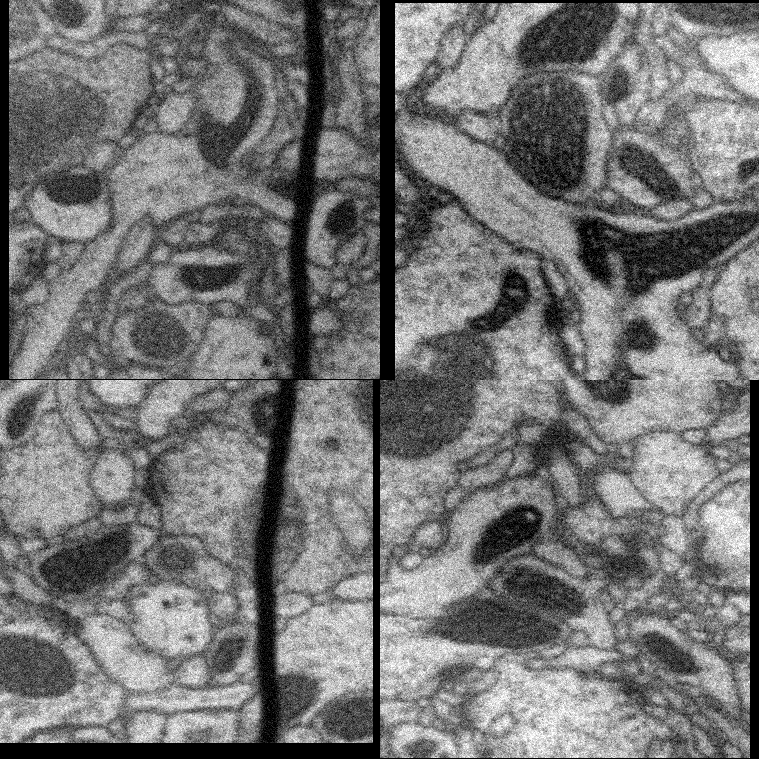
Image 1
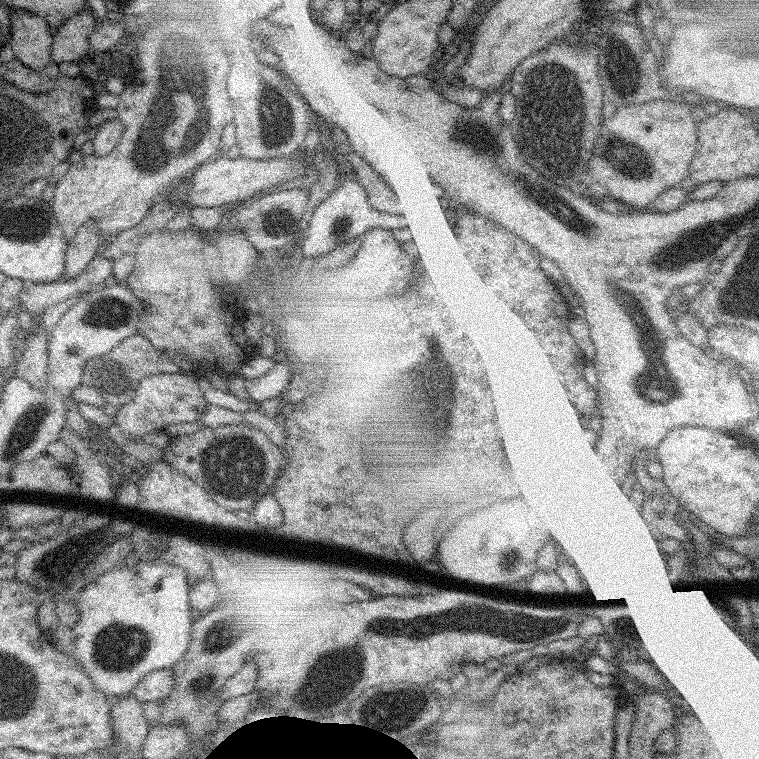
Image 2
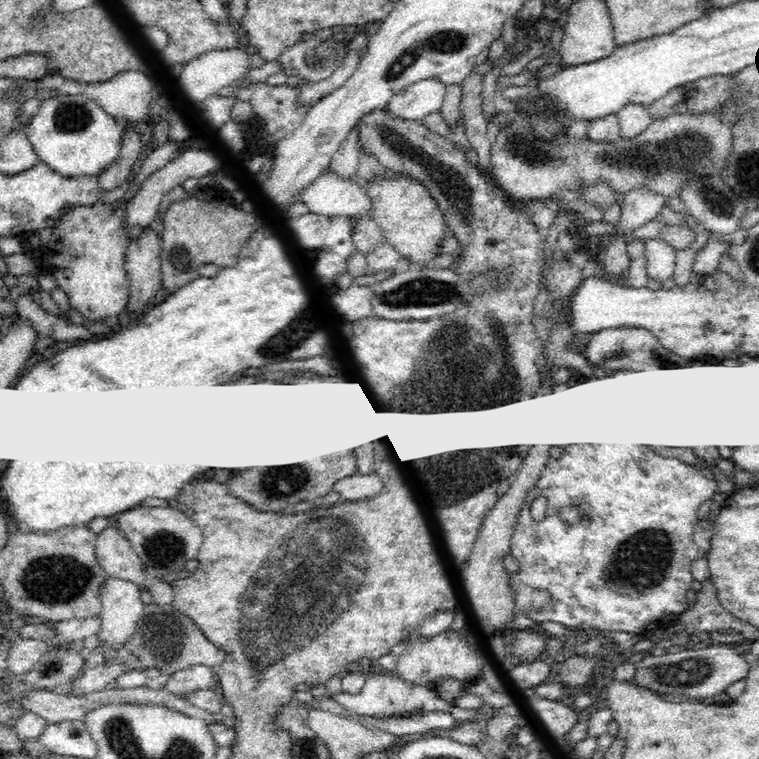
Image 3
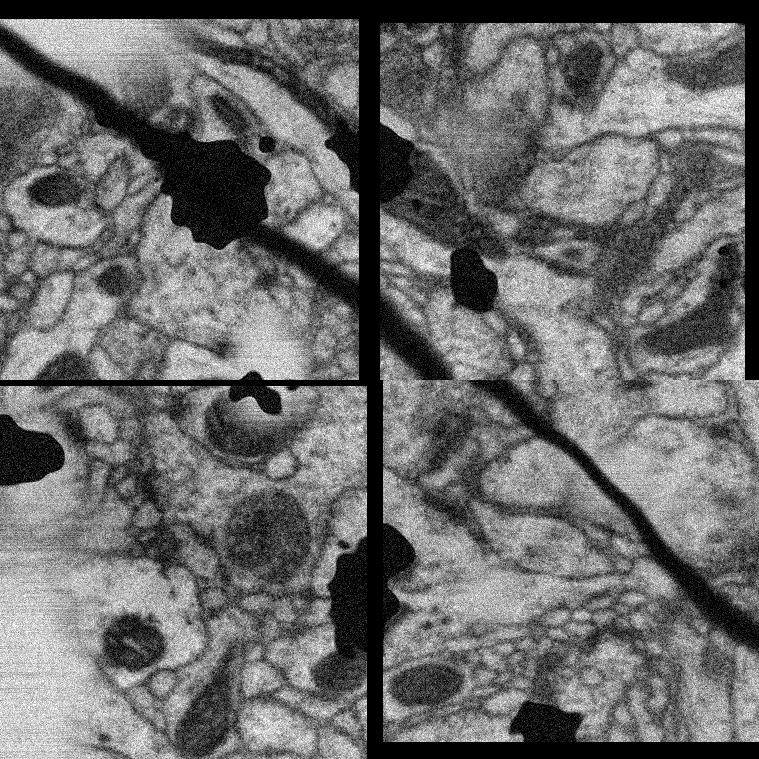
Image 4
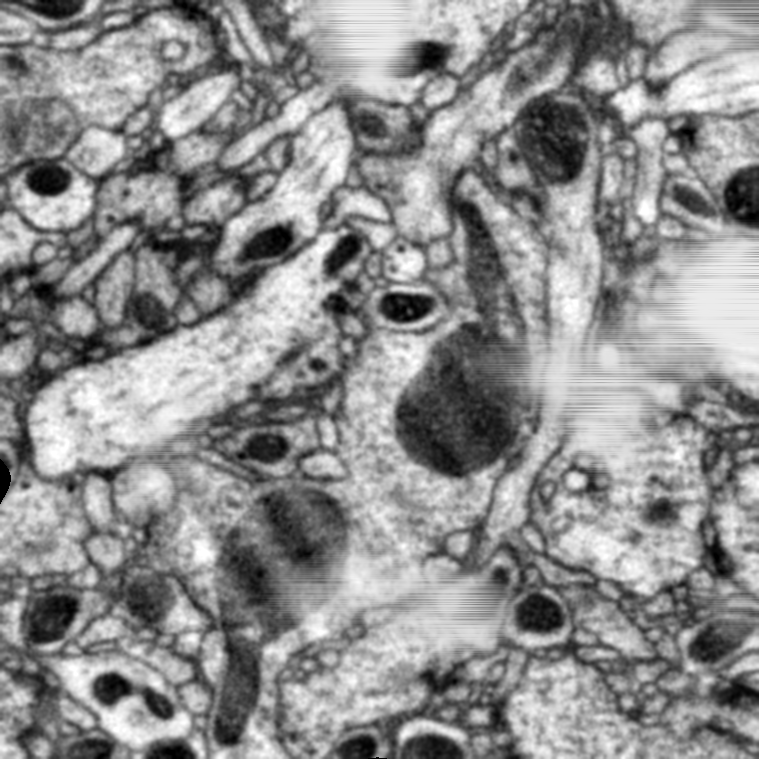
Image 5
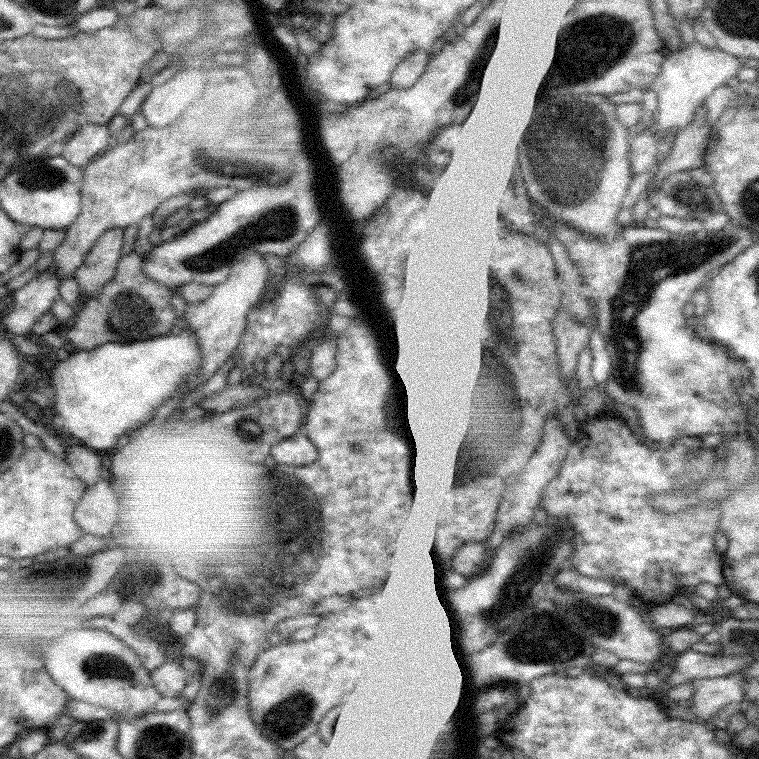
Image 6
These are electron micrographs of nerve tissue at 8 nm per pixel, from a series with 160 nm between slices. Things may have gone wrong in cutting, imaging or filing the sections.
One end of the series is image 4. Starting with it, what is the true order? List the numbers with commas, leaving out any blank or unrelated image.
4, 2, 1, 6, 5, 3

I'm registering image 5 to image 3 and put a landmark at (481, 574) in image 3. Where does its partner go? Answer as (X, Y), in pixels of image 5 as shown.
(501, 538)

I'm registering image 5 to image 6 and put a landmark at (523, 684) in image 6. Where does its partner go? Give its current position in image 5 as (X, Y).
(509, 664)

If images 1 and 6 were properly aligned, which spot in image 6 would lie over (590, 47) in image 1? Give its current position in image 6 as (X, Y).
(608, 58)

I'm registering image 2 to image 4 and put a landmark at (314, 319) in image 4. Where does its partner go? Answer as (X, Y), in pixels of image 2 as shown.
(291, 352)

